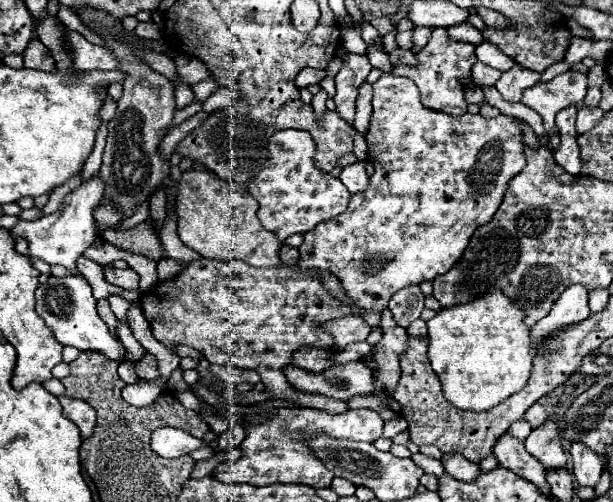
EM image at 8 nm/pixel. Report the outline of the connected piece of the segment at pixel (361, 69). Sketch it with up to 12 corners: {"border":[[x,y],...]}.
{"border":[[346,52],[336,74],[340,118],[354,122],[360,84],[372,70],[362,54]]}

